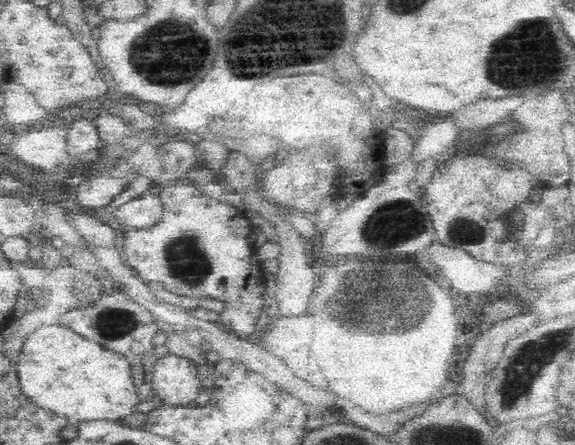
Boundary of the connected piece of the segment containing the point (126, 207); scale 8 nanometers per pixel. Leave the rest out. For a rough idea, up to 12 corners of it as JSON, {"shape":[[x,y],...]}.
{"shape":[[157,190],[116,207],[108,218],[121,230],[152,227],[163,215]]}

